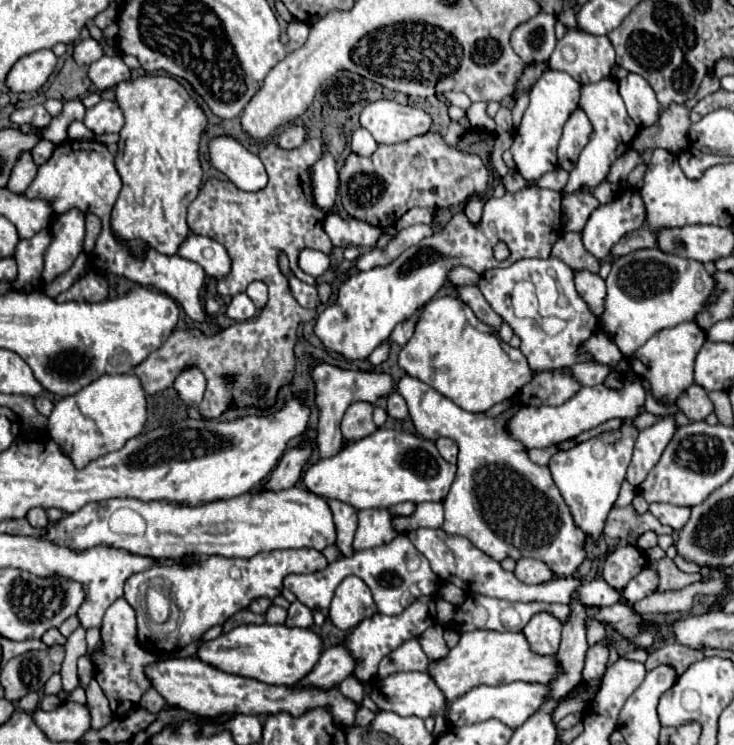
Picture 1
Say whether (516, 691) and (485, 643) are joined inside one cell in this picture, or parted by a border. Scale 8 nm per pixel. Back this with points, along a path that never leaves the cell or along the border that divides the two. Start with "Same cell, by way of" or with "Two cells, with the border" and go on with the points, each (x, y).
Two cells, with the border (448, 703), (454, 702), (459, 696), (469, 692), (471, 688), (480, 685), (496, 686), (518, 681), (547, 685)

